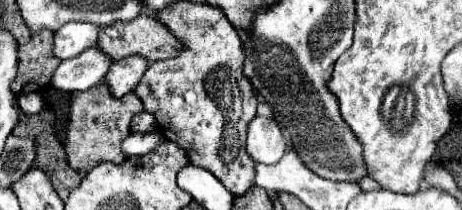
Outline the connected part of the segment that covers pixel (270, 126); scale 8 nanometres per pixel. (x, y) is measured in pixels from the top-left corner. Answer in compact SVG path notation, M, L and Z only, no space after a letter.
M258 115L250 121L246 151L256 163L272 165L280 161L280 157L286 151L286 141L272 117Z

